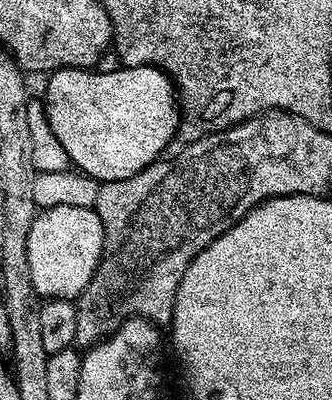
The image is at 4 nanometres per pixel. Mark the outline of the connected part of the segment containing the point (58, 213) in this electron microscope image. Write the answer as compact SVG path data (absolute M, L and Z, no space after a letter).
M56 205L39 210L32 221L32 227L28 229L27 239L28 273L32 279L34 292L46 299L77 300L92 281L98 268L98 262L102 259L103 233L104 227L100 225L100 217L93 207Z

